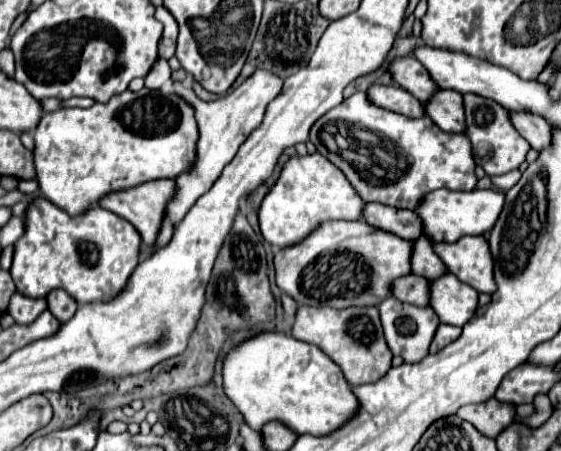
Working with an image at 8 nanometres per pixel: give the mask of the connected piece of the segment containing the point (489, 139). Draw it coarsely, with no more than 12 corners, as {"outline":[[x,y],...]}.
{"outline":[[466,94],[464,134],[488,176],[526,160],[498,102]]}

